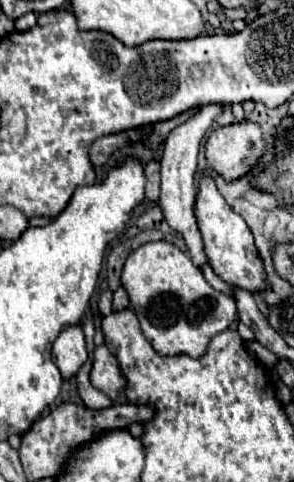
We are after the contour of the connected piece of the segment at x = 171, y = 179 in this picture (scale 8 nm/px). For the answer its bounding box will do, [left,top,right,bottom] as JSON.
[161,104,223,268]

